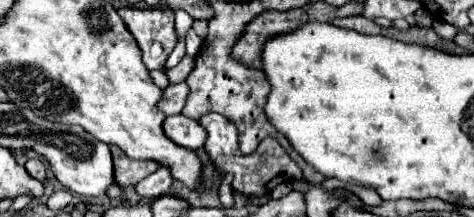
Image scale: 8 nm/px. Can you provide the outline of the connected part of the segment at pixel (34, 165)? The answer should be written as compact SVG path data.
M33 158L33 160L27 160L25 162L25 170L35 178L35 180L45 180L45 172L47 172L47 168L45 168L45 164L39 160L39 158Z

